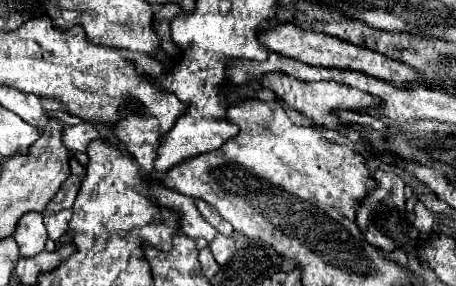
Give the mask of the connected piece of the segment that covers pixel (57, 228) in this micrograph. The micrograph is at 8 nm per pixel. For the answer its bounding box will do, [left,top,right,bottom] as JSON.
[44,210,72,242]

